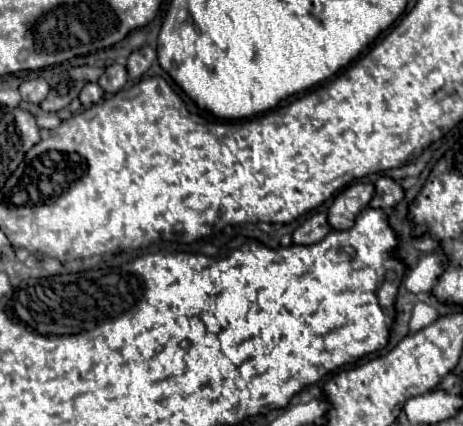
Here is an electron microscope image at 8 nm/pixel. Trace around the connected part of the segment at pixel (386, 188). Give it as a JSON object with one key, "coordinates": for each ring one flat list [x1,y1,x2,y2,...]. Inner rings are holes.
{"coordinates":[[380,178,374,184,374,198,370,200,370,208,392,208,396,206,402,198,404,198,404,190,400,186,400,182,392,180,392,178]]}

